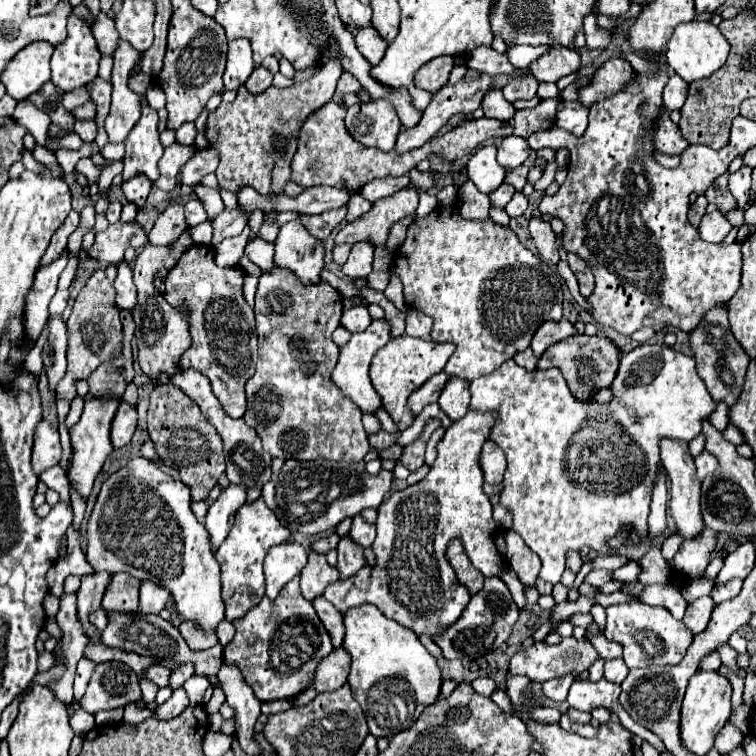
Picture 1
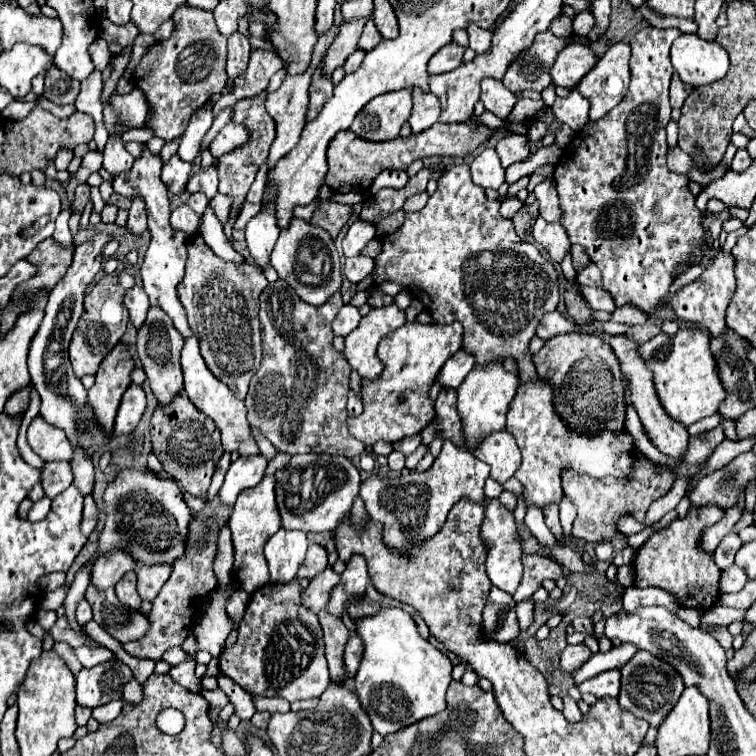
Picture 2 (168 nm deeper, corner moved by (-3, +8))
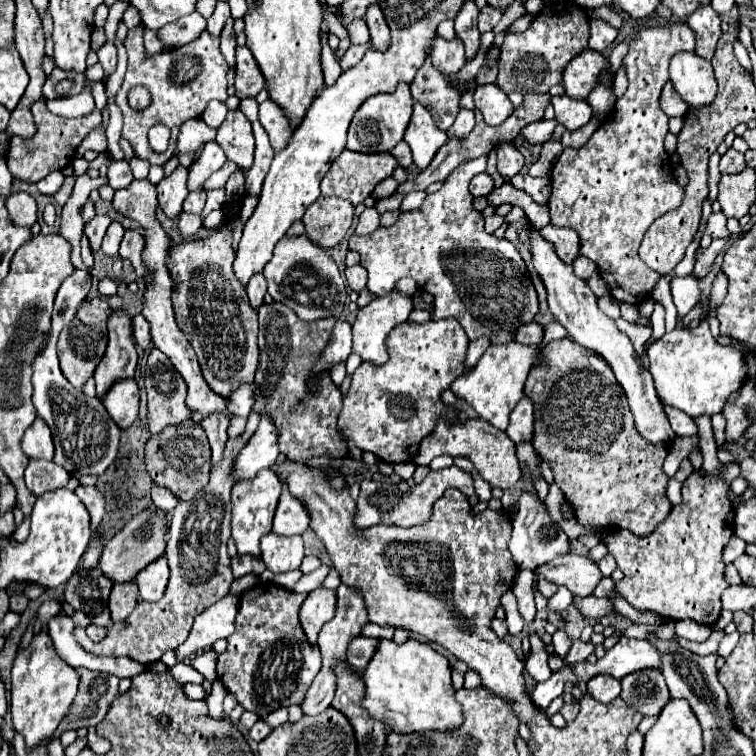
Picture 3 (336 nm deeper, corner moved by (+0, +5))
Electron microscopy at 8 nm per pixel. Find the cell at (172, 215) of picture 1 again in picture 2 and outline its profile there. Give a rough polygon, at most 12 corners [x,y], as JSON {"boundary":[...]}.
{"boundary":[[187,204],[171,212],[171,224],[187,236],[197,232],[201,216]]}

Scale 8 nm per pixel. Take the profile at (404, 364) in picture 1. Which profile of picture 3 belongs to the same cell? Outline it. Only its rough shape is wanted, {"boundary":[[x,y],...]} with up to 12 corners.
{"boundary":[[456,319],[402,323],[362,363],[338,429],[382,461],[416,457],[464,371]]}

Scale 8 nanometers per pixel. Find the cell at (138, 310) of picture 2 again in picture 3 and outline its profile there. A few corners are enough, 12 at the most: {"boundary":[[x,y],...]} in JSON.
{"boundary":[[142,313],[132,317],[134,341],[142,349],[152,343],[150,325]]}

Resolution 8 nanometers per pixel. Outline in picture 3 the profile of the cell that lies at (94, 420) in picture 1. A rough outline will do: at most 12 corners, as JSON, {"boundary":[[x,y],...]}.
{"boundary":[[130,317],[108,319],[108,349],[94,371],[96,397],[134,377]]}

